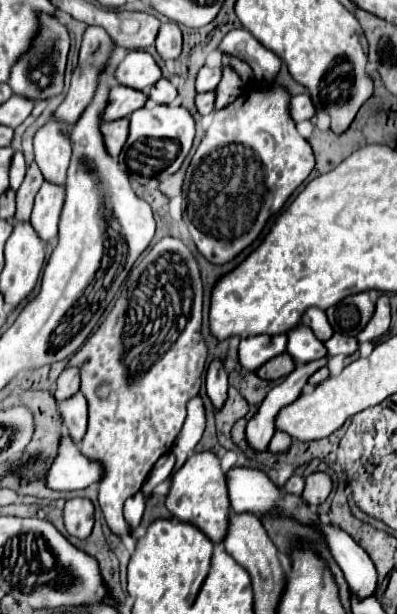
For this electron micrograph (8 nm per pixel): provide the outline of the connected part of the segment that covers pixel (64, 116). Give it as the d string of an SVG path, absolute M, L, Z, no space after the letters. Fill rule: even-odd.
M98 25L86 27L86 31L82 35L78 67L72 71L72 81L70 81L66 99L56 109L58 121L64 121L68 125L74 125L78 121L78 117L90 103L90 97L94 95L98 71L110 59L112 47L114 47L114 43L102 27L98 27Z

